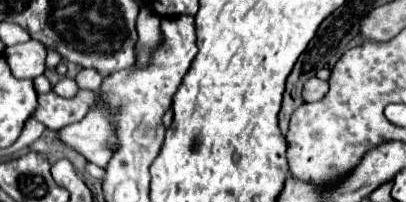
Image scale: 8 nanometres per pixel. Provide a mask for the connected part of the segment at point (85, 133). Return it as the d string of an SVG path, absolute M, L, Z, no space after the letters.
M92 110L92 112L88 112L88 116L84 120L56 130L56 138L60 142L64 142L66 146L70 146L78 154L82 154L88 162L92 162L92 164L86 164L84 170L94 178L102 176L100 168L106 166L106 162L112 156L112 148L114 148L112 146L114 134L112 134L108 120L104 120L104 118L106 118L106 112Z

